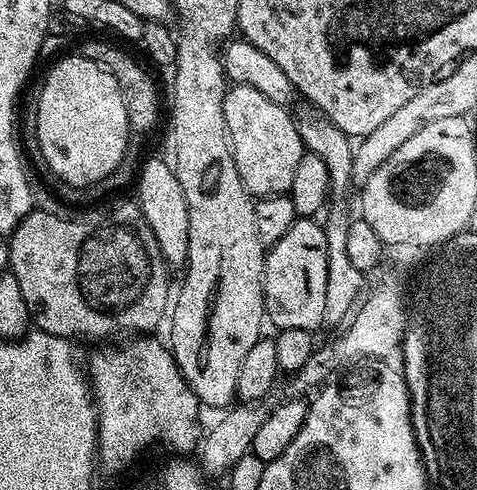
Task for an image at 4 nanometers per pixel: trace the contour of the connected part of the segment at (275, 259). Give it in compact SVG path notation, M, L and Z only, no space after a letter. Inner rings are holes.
M299 219L287 231L284 239L269 246L266 266L262 276L262 298L266 301L265 316L275 325L275 330L309 329L318 331L322 321L327 320L326 300L328 299L328 259L326 258L326 235L321 224L314 219Z

